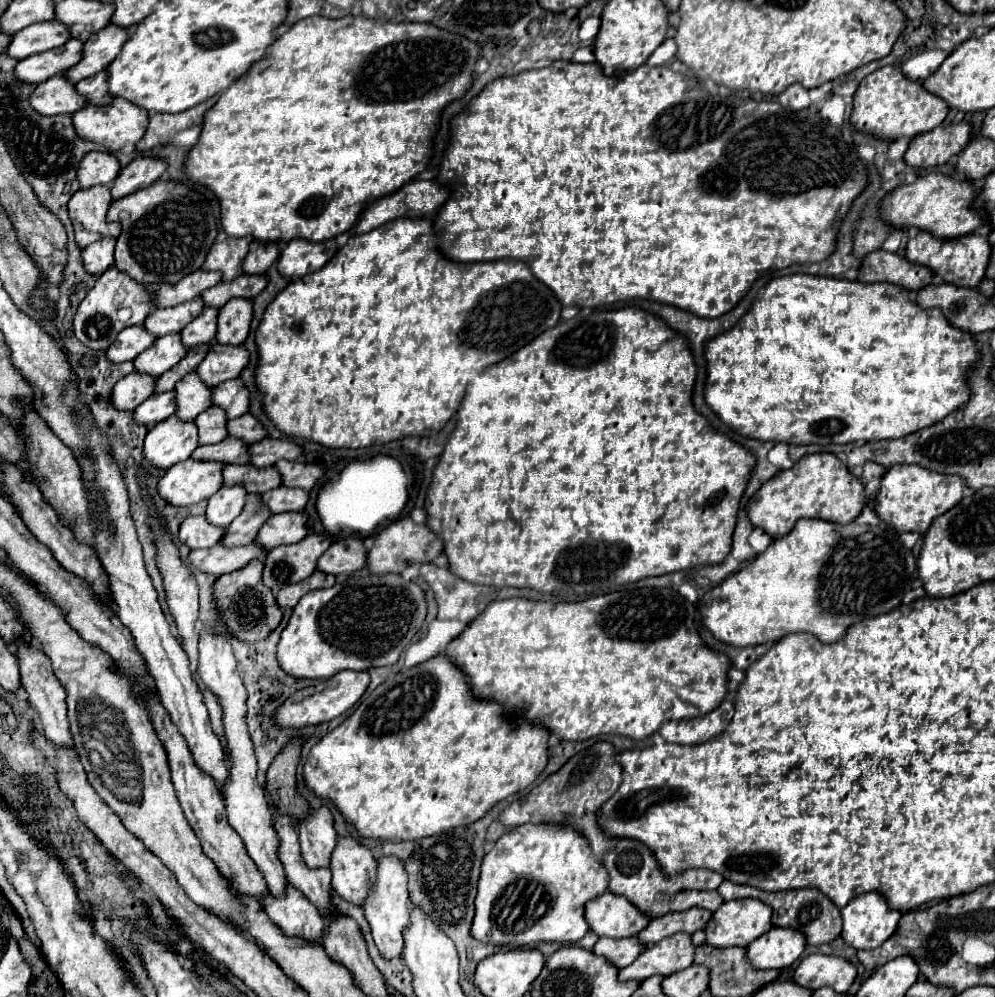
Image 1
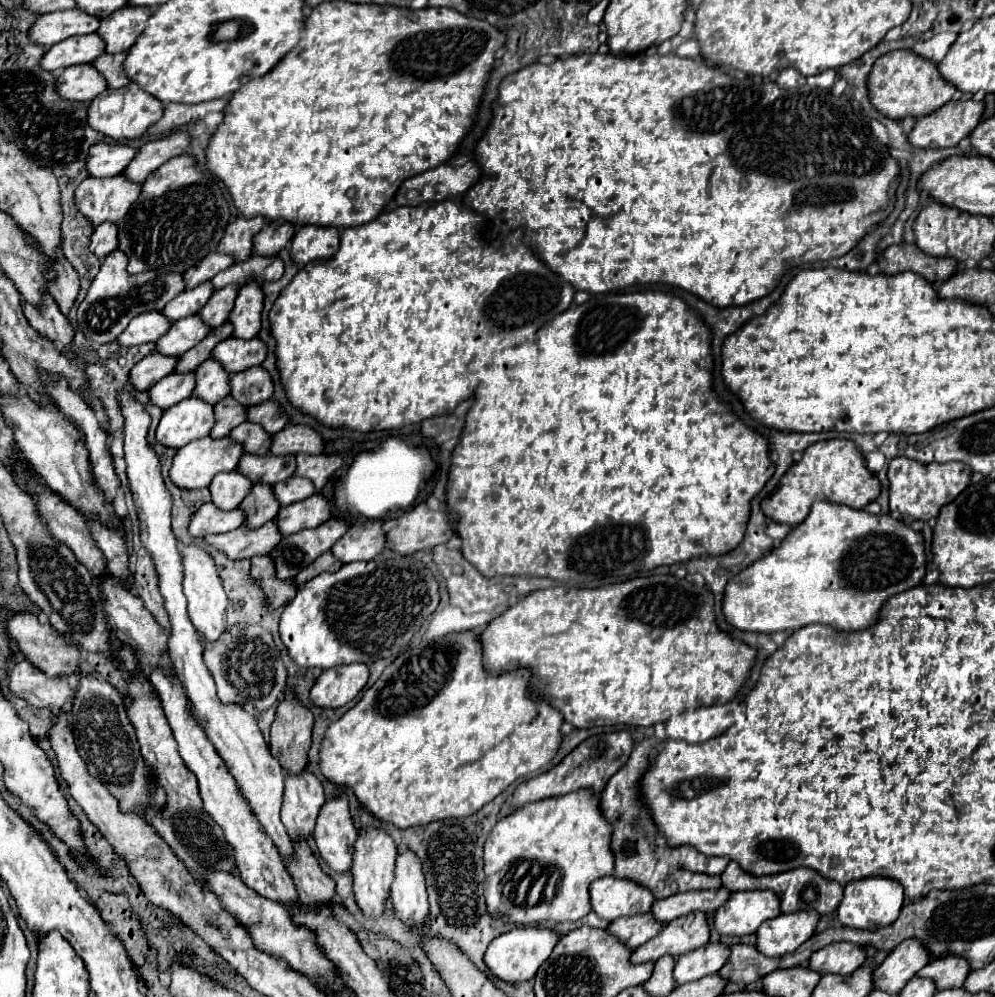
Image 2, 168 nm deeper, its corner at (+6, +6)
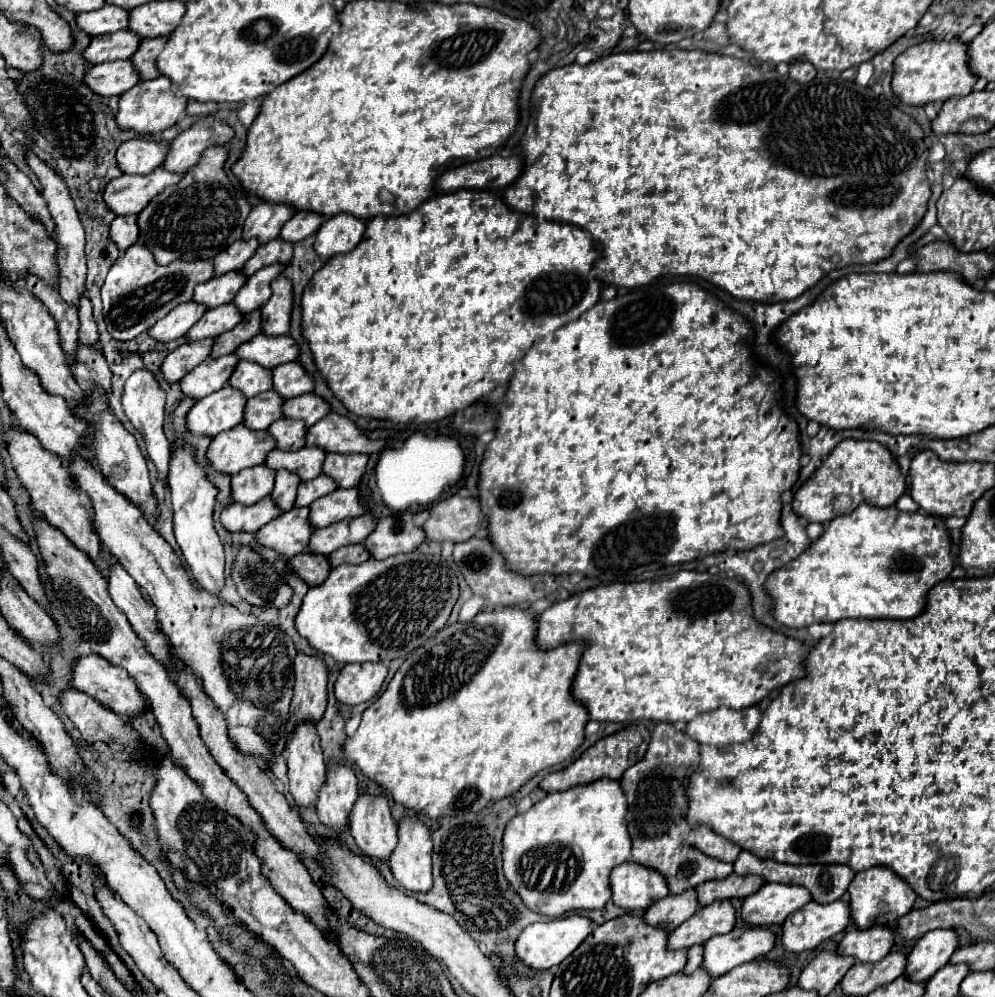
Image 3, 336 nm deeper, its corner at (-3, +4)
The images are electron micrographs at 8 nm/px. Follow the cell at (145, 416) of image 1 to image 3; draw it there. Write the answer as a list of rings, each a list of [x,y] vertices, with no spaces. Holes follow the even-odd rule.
[[[229,354],[219,360],[205,360],[195,370],[191,370],[187,376],[181,378],[179,386],[183,396],[191,400],[199,400],[219,388],[223,388],[231,376],[231,368],[239,362],[237,356]]]

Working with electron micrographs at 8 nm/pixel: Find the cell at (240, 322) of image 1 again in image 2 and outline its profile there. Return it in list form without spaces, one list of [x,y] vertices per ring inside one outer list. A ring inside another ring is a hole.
[[[248,282],[240,288],[236,306],[230,314],[234,324],[236,338],[256,338],[262,328],[262,308],[264,308],[264,290],[260,282]]]

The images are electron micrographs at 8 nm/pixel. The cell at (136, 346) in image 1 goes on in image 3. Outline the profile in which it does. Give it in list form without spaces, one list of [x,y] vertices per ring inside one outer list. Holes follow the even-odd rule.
[[[185,302],[179,304],[177,308],[173,308],[165,318],[161,318],[159,322],[155,322],[147,334],[159,342],[171,342],[181,338],[203,314],[207,308],[193,304],[193,302]]]

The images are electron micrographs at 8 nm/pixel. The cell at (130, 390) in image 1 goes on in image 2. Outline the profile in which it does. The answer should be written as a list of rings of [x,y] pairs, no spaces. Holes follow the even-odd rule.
[[[160,352],[148,354],[142,358],[130,372],[130,380],[138,392],[150,390],[158,380],[174,372],[174,366],[178,364],[178,356],[162,356]]]

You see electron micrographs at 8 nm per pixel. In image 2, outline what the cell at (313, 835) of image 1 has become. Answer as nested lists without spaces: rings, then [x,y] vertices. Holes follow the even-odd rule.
[[[304,768],[300,774],[286,774],[284,798],[282,798],[282,822],[292,840],[296,840],[298,836],[308,838],[314,832],[314,822],[316,822],[318,810],[324,804],[324,800],[326,796],[324,796],[322,782],[308,768]]]

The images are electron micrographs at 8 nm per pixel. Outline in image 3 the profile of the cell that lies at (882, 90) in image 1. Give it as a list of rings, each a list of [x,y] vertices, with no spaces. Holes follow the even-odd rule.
[[[957,38],[949,42],[921,42],[895,58],[891,90],[903,104],[909,106],[925,106],[929,102],[945,102],[953,96],[967,96],[977,82],[967,68],[967,60],[967,44],[961,44]]]

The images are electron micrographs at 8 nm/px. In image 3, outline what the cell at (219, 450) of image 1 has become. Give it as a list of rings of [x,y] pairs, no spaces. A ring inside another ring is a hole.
[[[279,418],[277,422],[273,422],[267,432],[275,438],[275,448],[283,450],[283,452],[293,452],[303,448],[303,436],[305,436],[305,424],[299,420],[287,420],[287,418]]]

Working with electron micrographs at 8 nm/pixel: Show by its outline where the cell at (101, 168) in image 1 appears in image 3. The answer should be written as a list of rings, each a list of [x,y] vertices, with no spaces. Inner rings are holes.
[[[143,138],[129,140],[117,148],[117,166],[123,174],[149,174],[163,164],[167,148],[165,142],[147,142]]]

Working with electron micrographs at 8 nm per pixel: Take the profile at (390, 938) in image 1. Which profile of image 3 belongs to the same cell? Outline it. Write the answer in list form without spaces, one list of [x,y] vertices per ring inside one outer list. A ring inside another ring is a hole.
[[[363,794],[351,812],[351,834],[363,856],[389,862],[397,846],[397,824],[391,818],[387,798]]]

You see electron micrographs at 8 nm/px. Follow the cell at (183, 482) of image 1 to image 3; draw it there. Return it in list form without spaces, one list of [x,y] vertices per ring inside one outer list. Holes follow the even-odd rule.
[[[243,424],[217,434],[205,454],[209,466],[221,474],[239,474],[245,468],[263,464],[269,450],[275,448],[267,430],[249,430]]]

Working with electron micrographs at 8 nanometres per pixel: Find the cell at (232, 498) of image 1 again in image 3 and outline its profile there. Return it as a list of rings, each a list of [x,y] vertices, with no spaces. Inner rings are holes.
[[[267,466],[247,468],[231,478],[231,498],[239,504],[255,504],[257,500],[271,494],[275,472]]]

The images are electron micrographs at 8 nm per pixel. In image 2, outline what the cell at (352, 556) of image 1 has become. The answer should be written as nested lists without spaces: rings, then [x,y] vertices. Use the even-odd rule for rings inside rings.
[[[382,520],[358,522],[348,528],[348,532],[332,546],[334,556],[348,564],[358,560],[376,560],[386,548],[386,534],[382,530]]]

